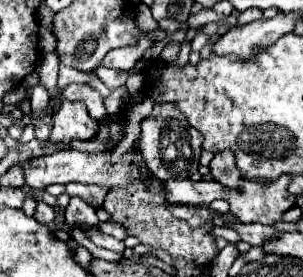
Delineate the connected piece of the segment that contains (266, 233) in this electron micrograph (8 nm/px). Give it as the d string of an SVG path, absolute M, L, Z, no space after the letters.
M235 223L233 229L237 229L237 233L241 235L241 241L245 241L252 246L260 246L267 239L279 237L279 231L275 231L269 225L261 225L261 223Z

